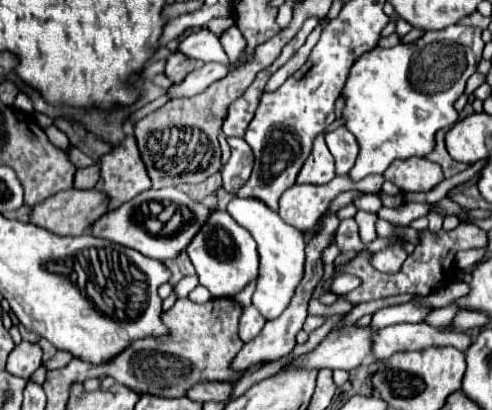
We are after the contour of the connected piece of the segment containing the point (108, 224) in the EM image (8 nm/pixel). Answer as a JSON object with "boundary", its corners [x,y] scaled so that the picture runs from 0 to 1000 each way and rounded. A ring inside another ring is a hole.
{"boundary":[[[356,456],[303,461],[299,471],[283,471],[278,480],[270,480],[270,490],[258,490],[254,500],[246,500],[246,510],[230,515],[230,520],[213,520],[213,524],[205,529],[205,539],[197,539],[197,549],[189,549],[189,559],[185,559],[181,568],[193,573],[193,578],[205,578],[205,583],[222,583],[222,588],[230,588],[230,593],[242,593],[242,598],[250,598],[250,602],[274,607],[274,612],[291,617],[295,627],[307,627],[307,632],[319,632],[319,637],[339,637],[339,632],[356,632],[356,627],[388,593],[388,583],[409,563],[409,554],[421,544],[421,534],[425,534],[429,520],[433,520],[433,510],[417,505],[417,500],[404,495],[404,490],[392,490],[384,476],[376,476],[372,466],[364,466],[364,461],[356,461]],[[303,490],[323,490],[323,495],[343,490],[343,495],[352,495],[352,500],[384,505],[388,520],[392,520],[392,529],[396,529],[396,539],[376,544],[376,549],[372,549],[356,573],[348,573],[348,578],[335,578],[335,573],[323,573],[323,568],[303,568],[303,559],[295,554],[295,534],[299,534],[299,524],[303,524],[303,510],[299,510]]]}

